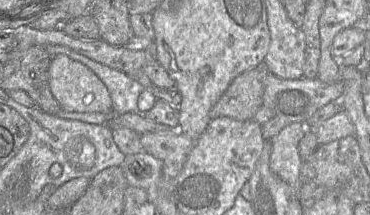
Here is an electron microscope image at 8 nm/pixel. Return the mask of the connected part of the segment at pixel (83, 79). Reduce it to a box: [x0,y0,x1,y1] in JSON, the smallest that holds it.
[49,54,112,112]

